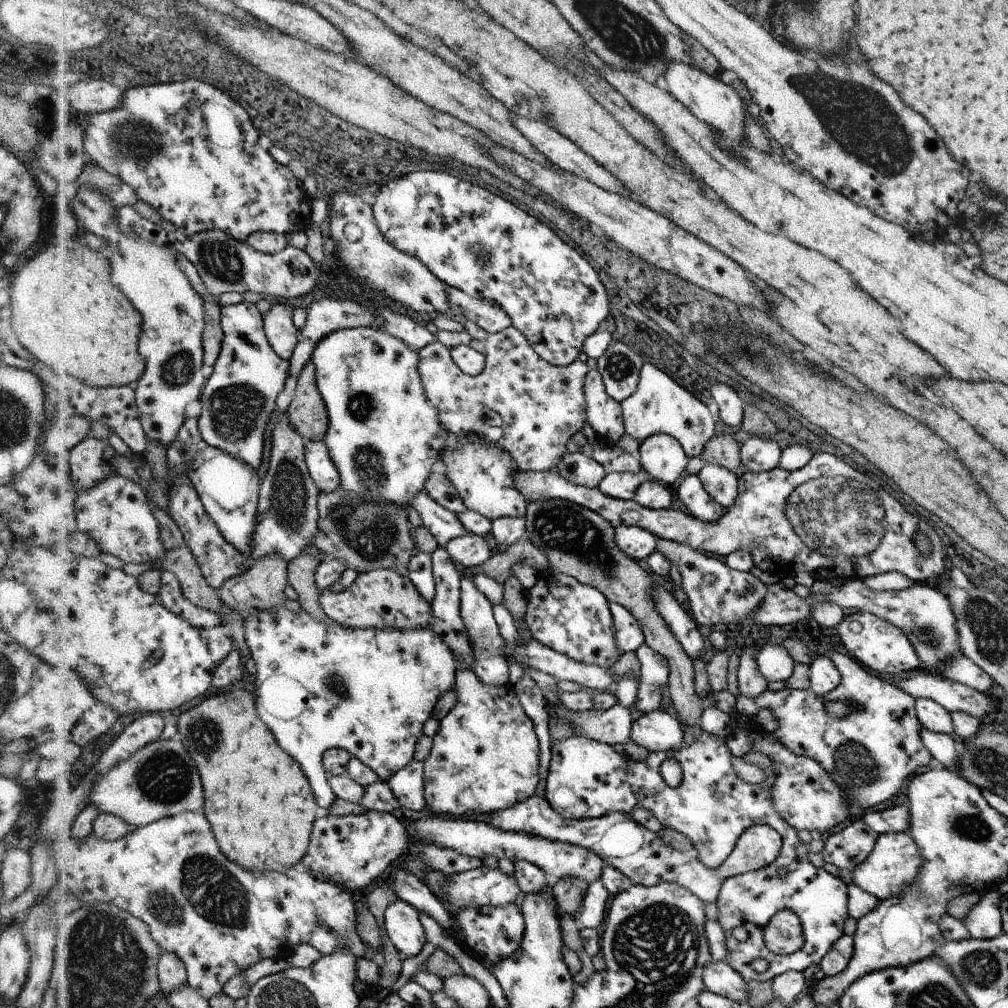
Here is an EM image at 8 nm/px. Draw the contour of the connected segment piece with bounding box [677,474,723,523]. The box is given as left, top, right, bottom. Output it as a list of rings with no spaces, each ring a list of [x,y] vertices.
[[[687,474],[677,485],[678,498],[689,510],[690,516],[694,515],[701,521],[717,523],[723,513],[723,506],[706,492],[702,481],[697,474]]]

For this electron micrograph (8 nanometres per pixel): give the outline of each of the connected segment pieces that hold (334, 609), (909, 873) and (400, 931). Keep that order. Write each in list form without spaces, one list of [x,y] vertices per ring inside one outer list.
[[[374,569],[359,573],[356,580],[341,592],[320,591],[319,603],[338,625],[351,629],[420,631],[432,625],[433,609],[417,585],[408,576],[392,569]]]
[[[908,833],[880,834],[874,852],[853,870],[853,882],[881,901],[890,897],[900,897],[915,884],[924,862],[922,848],[919,848]]]
[[[402,899],[388,905],[384,926],[403,959],[418,956],[428,940],[419,910]]]

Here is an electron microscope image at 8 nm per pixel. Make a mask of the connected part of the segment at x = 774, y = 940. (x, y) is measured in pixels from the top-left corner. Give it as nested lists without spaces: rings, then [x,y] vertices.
[[[780,911],[763,930],[764,945],[775,955],[791,955],[803,948],[805,936],[796,913]]]

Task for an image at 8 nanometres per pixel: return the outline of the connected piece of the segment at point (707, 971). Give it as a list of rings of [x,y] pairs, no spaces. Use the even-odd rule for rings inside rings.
[[[712,960],[703,969],[706,990],[737,1003],[748,1003],[748,985],[745,978],[728,963]]]

